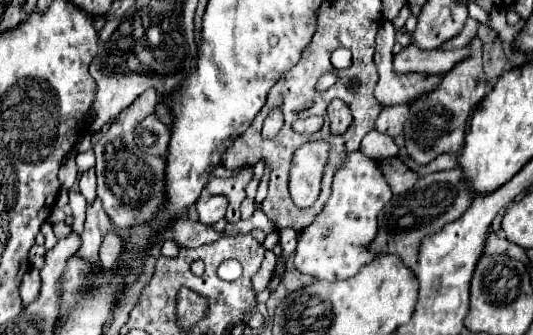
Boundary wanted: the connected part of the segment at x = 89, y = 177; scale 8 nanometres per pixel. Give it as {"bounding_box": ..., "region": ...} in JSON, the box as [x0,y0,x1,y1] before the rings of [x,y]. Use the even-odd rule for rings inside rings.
{"bounding_box":[79,168,97,204],"region":[[[89,168],[87,172],[81,174],[79,188],[81,188],[81,194],[87,198],[87,202],[93,204],[93,200],[97,198],[97,194],[95,194],[95,168]]]}

